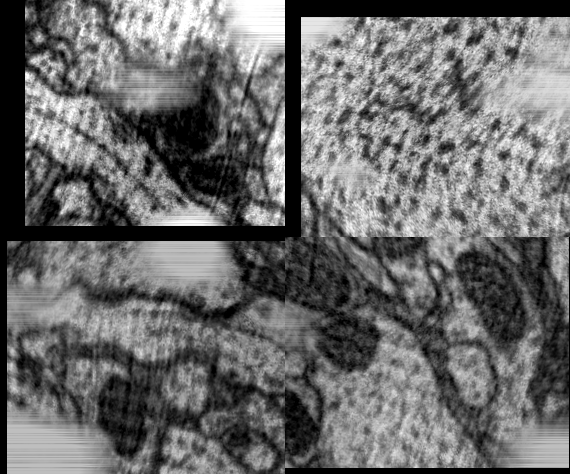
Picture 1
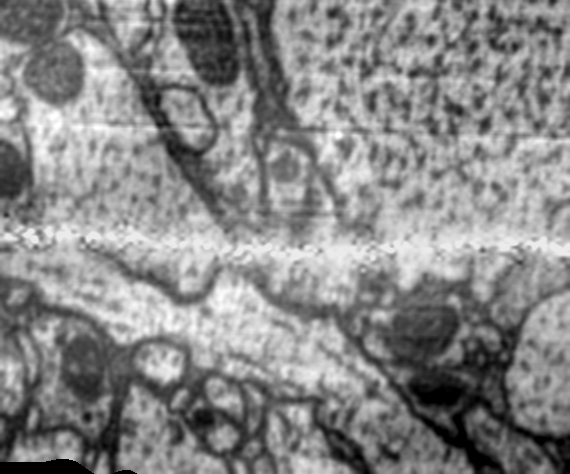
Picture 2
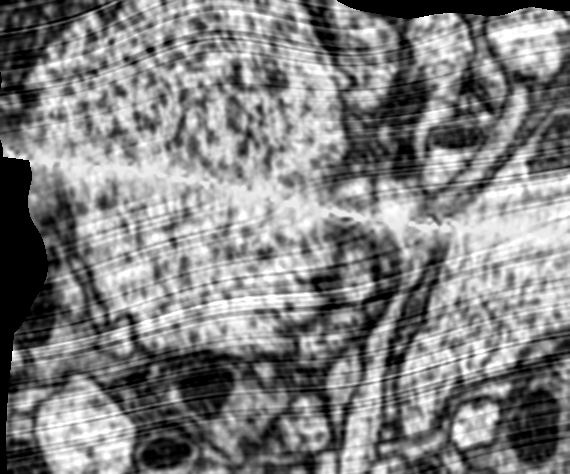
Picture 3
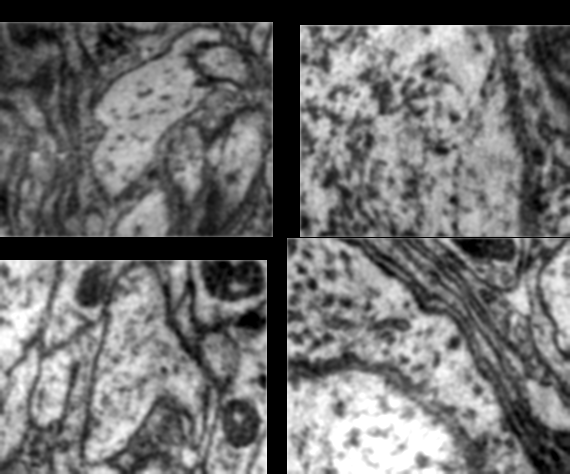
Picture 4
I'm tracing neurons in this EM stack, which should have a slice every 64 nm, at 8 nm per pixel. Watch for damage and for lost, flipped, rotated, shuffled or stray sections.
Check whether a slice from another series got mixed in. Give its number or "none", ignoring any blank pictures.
4

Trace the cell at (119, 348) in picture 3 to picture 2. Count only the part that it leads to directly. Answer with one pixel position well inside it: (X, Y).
(485, 273)

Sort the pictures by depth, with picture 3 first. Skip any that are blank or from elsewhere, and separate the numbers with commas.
3, 1, 2

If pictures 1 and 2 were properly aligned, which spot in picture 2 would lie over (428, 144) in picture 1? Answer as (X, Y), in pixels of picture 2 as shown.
(435, 111)

